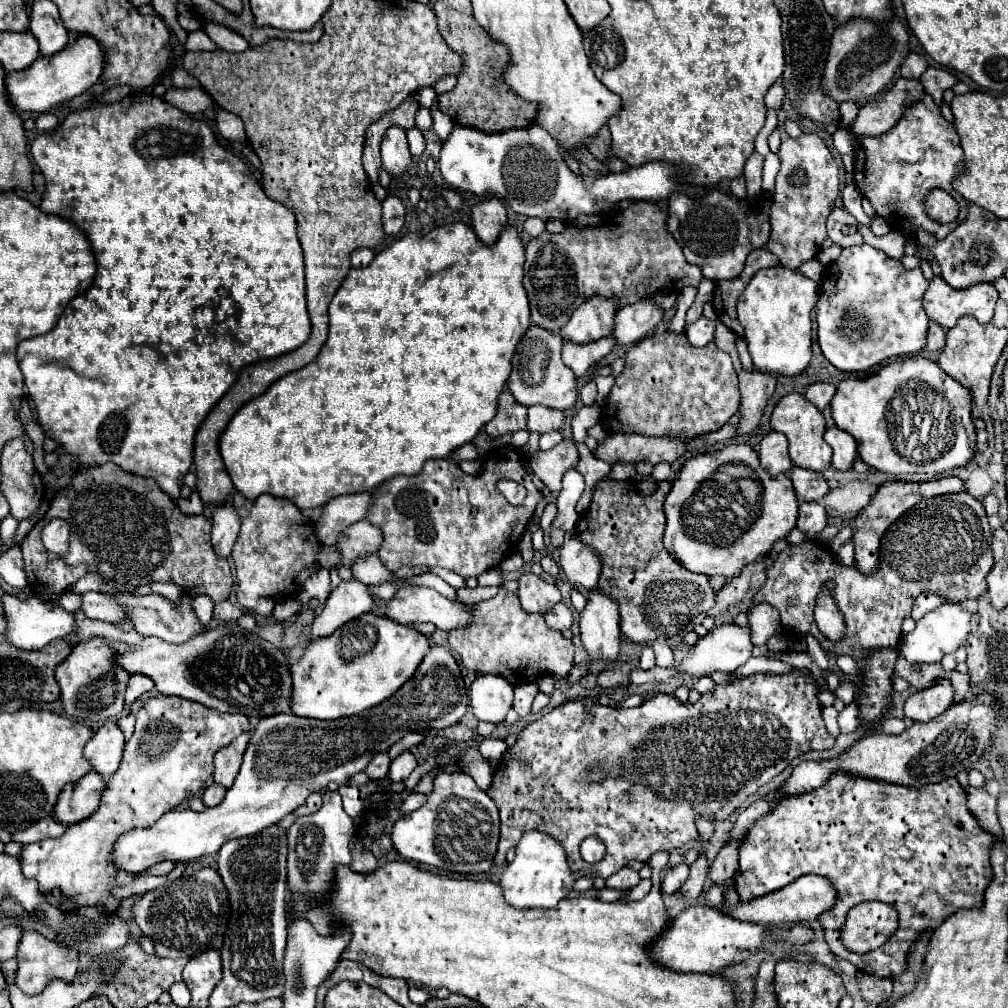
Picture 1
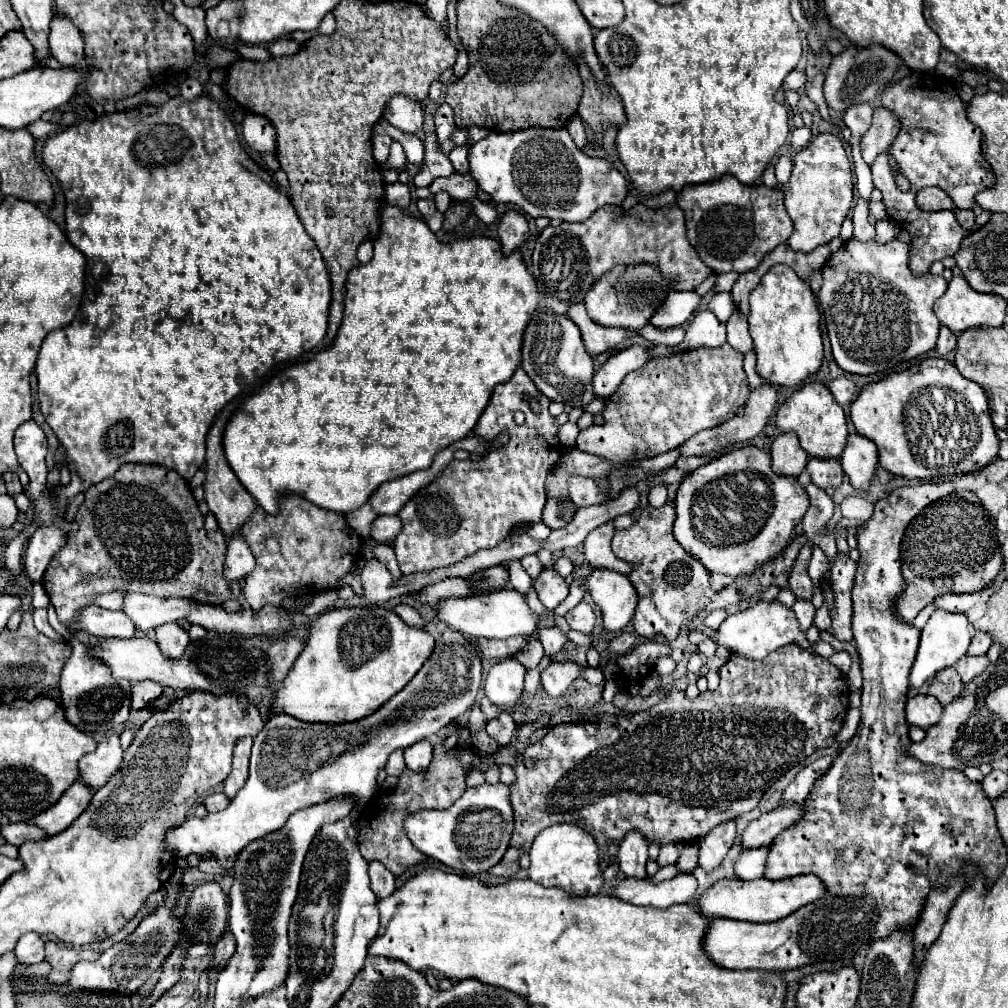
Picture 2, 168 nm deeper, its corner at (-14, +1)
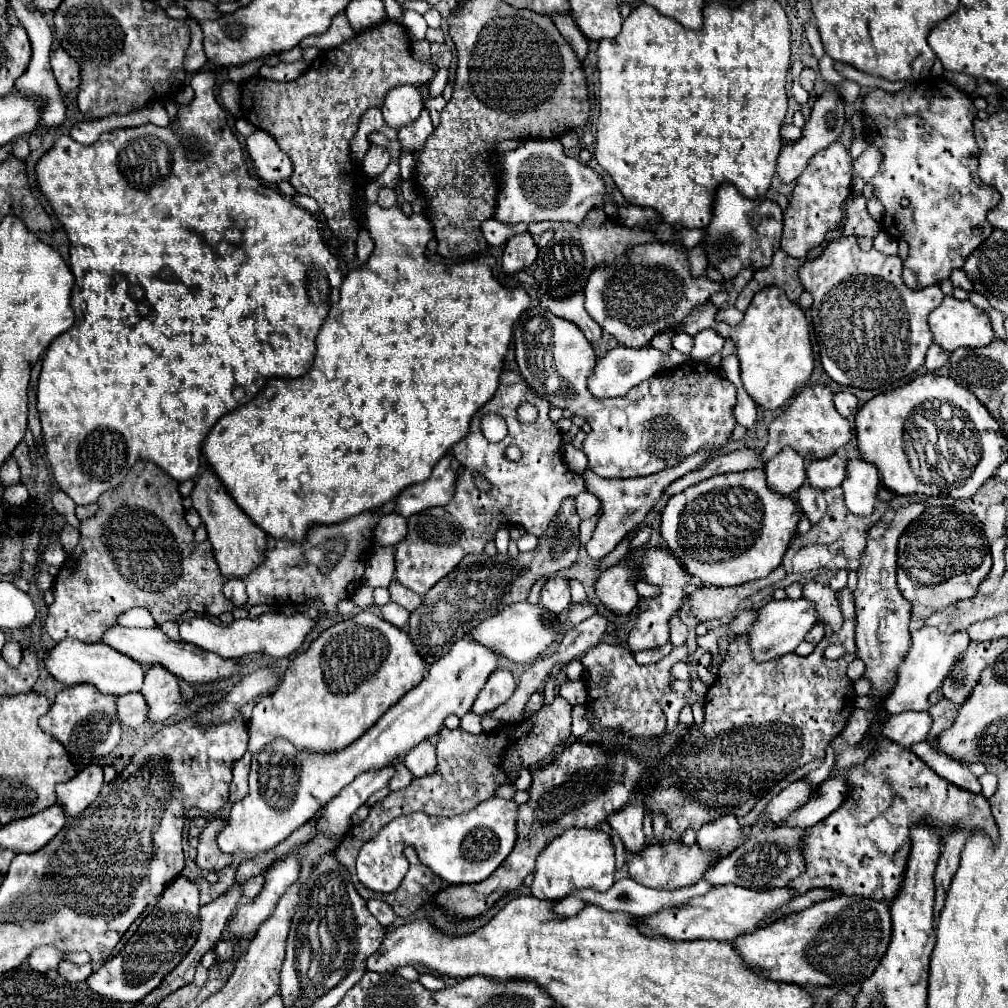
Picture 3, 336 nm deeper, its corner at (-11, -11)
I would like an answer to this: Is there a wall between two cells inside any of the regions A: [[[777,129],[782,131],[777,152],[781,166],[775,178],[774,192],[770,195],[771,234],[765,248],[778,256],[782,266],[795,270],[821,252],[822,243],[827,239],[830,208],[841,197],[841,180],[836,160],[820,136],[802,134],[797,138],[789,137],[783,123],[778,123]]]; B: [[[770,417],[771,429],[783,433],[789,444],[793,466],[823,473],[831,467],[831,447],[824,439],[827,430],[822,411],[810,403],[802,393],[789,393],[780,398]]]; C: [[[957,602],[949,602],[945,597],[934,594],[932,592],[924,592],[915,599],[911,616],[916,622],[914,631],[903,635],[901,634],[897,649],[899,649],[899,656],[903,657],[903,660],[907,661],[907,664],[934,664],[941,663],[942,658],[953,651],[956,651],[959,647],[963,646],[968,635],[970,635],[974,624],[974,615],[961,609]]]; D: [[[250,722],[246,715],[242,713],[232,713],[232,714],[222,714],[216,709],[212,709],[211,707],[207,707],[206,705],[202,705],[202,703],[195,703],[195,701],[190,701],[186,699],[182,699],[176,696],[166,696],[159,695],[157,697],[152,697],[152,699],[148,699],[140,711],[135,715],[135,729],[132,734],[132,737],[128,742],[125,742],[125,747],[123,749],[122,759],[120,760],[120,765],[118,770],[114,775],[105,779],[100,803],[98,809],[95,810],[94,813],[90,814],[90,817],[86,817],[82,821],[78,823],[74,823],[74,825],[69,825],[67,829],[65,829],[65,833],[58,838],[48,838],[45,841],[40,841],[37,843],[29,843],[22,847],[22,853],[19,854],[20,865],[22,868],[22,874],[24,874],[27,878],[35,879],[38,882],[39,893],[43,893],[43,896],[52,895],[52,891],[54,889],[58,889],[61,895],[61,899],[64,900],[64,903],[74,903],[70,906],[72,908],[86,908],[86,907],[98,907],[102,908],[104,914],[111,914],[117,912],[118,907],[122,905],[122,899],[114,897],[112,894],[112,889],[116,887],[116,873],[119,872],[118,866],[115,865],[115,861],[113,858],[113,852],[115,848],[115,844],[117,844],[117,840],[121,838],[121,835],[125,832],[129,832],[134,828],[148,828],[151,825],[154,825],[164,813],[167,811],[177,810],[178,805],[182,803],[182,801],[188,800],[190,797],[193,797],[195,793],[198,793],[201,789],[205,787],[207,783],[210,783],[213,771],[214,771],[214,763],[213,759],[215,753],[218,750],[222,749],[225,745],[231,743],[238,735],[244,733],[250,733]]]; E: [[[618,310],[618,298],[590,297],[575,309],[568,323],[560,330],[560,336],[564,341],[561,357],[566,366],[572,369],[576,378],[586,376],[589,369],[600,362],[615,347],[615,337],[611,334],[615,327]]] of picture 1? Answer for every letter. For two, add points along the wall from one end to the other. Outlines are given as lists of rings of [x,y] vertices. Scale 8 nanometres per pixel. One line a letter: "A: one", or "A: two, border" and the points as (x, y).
A: one
B: one
C: two, border (948, 602), (940, 603), (915, 621)
D: one
E: two, border (610, 334), (583, 344), (574, 343), (569, 340), (564, 342)

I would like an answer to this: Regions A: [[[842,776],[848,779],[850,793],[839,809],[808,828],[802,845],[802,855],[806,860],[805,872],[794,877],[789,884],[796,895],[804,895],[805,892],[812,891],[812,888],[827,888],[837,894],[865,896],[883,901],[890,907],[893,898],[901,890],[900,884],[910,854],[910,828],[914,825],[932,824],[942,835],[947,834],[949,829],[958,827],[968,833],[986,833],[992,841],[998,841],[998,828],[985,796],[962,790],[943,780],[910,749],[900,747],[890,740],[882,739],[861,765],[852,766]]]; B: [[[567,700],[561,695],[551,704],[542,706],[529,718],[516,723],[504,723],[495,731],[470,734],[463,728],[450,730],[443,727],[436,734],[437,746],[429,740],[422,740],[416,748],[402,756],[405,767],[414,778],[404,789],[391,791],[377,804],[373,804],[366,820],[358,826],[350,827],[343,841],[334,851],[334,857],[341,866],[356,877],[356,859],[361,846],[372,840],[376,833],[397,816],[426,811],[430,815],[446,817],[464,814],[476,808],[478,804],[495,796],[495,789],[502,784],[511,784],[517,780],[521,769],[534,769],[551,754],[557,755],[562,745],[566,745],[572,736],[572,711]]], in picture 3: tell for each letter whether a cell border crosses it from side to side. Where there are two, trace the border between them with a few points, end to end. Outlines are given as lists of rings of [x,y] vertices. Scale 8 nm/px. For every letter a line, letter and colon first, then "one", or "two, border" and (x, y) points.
A: one
B: two, border (436, 747), (436, 766), (433, 771), (426, 775), (414, 777)

